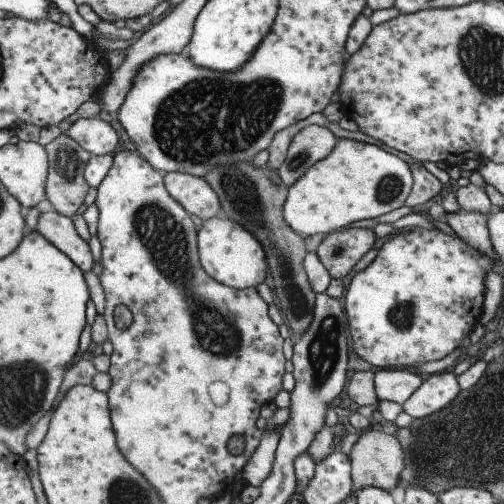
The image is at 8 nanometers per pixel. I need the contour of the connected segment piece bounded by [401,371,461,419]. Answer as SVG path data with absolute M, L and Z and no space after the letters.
M453 372L433 373L401 405L413 419L421 419L448 406L460 391Z

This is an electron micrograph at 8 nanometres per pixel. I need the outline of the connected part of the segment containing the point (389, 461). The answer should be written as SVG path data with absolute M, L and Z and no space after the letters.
M372 427L364 430L354 444L350 456L352 478L354 480L354 488L357 491L378 487L391 493L398 486L399 478L405 465L405 456L401 444L394 435Z

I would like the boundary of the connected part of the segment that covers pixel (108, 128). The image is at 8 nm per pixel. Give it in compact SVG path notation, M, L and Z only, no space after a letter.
M81 118L66 134L80 141L88 152L93 155L117 153L122 149L118 130L106 120L96 118Z

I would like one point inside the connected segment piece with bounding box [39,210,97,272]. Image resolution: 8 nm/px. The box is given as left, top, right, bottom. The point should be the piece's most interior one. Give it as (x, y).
(61, 230)

